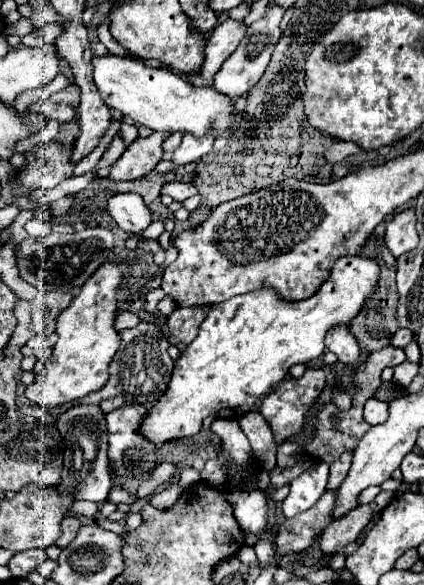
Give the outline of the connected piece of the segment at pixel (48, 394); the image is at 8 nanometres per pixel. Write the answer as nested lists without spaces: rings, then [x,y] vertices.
[[[105,263],[95,275],[89,277],[87,285],[83,285],[81,293],[71,301],[71,305],[59,313],[57,317],[57,343],[53,347],[51,359],[45,363],[43,373],[35,375],[33,385],[25,389],[25,397],[43,407],[59,407],[71,401],[77,401],[93,391],[99,391],[107,383],[107,367],[115,349],[119,347],[119,333],[115,331],[115,315],[117,315],[117,287],[123,283],[127,275],[127,265]]]

